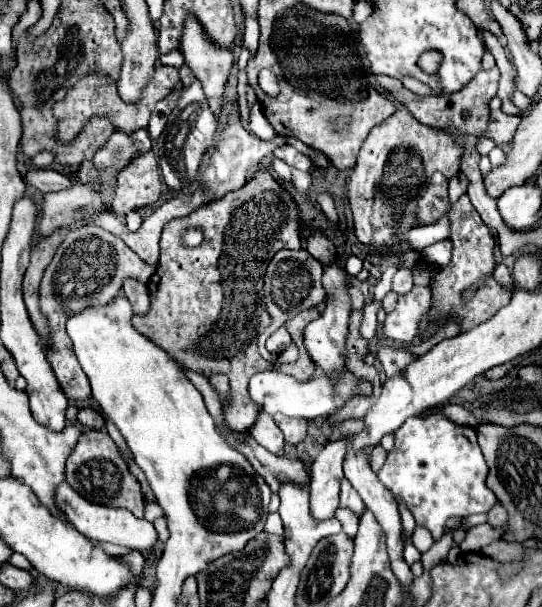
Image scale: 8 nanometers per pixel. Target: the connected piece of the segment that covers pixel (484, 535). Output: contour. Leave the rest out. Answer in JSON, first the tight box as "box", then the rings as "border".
{"box":[461,523,503,553],"border":[[[489,523],[477,525],[477,527],[473,527],[473,529],[467,531],[465,541],[461,543],[461,551],[465,551],[465,553],[467,553],[467,551],[479,551],[481,547],[485,547],[485,545],[497,541],[497,539],[501,537],[501,533],[503,533],[503,529],[497,531],[497,529],[491,527]]]}

